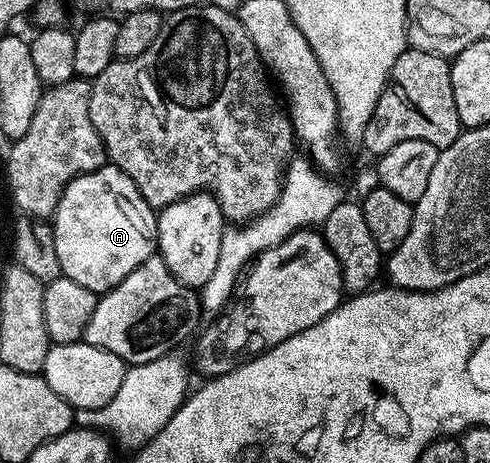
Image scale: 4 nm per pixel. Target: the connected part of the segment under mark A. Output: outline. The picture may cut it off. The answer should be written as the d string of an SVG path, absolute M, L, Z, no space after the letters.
M110 163L69 182L55 208L53 228L62 276L100 295L117 287L145 259L156 256L159 244L156 210L145 203L133 179Z

